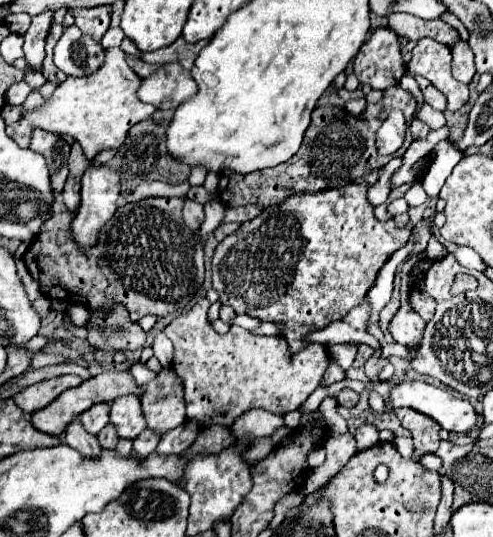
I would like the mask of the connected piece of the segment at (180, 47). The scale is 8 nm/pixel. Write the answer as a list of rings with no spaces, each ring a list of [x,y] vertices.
[[[178,38],[174,44],[166,46],[166,48],[160,48],[160,50],[154,50],[154,52],[142,52],[140,58],[144,62],[150,62],[150,64],[168,64],[168,62],[180,62],[186,70],[192,68],[196,56],[200,54],[200,50],[208,44],[208,40],[202,40],[202,42],[196,42],[196,44],[188,44],[184,42],[184,38]]]

